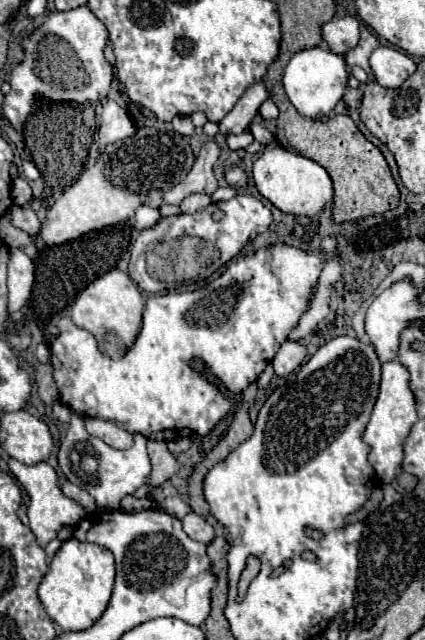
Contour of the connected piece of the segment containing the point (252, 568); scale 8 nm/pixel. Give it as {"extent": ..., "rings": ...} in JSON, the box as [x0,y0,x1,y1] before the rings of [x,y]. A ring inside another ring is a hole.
{"extent":[236,556,260,602],"rings":[[[249,556],[238,584],[238,596],[236,598],[237,602],[241,602],[244,599],[248,586],[258,574],[259,569],[260,561],[258,560],[258,558]]]}

